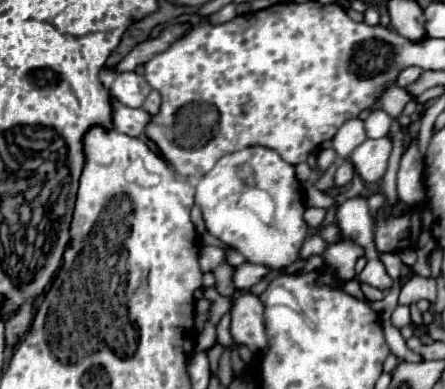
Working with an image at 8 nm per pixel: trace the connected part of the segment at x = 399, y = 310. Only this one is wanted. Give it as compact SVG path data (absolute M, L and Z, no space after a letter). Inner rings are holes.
M397 306L395 312L391 314L391 324L395 328L403 328L407 324L411 324L411 316L409 316L409 306Z

